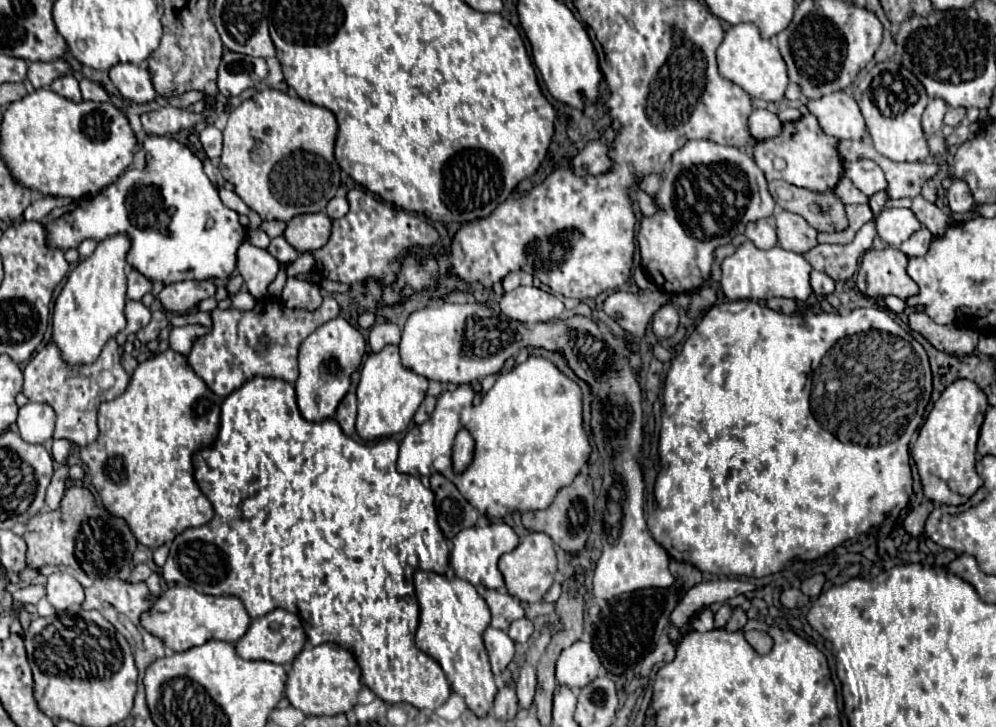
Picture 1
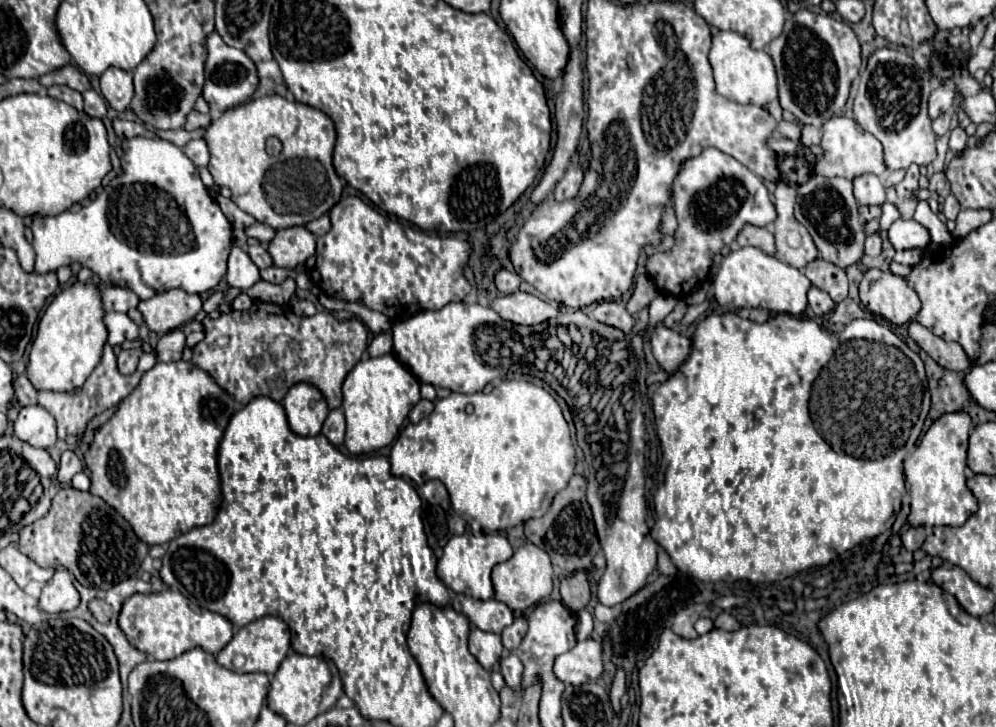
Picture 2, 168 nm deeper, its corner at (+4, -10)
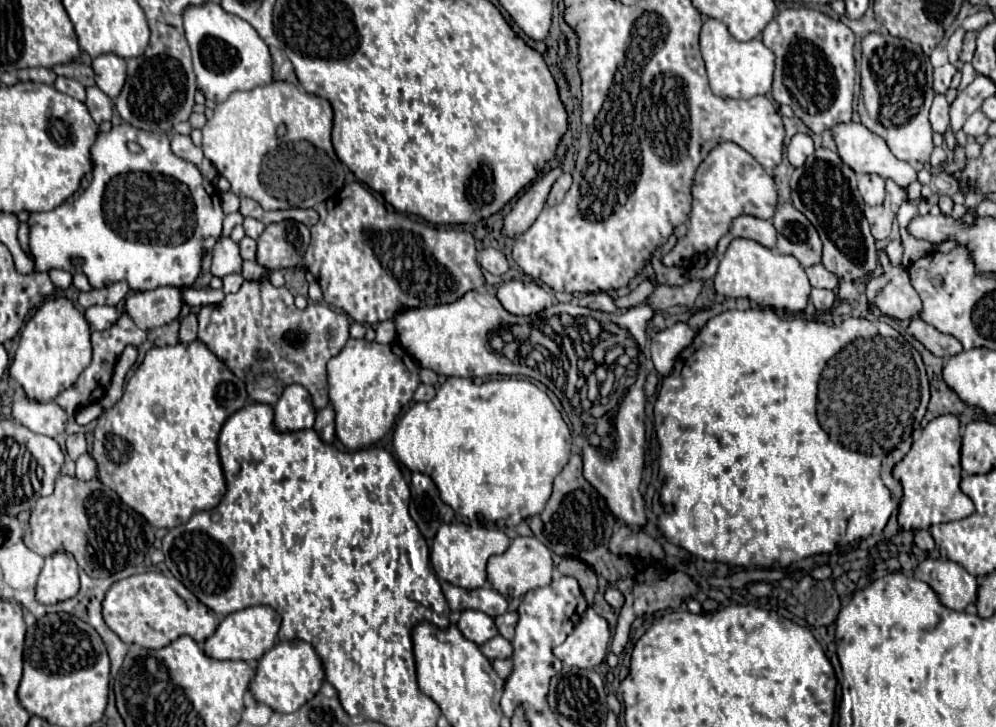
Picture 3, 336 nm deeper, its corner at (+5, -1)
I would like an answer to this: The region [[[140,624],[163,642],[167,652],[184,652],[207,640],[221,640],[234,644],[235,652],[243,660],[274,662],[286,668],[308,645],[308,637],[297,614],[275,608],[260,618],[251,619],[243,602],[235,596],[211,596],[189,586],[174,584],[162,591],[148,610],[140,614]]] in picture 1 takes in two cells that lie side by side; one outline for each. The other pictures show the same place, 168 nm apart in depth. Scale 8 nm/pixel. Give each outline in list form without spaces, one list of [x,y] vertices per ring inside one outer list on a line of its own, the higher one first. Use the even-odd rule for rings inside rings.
[[[171,584],[152,601],[147,611],[140,614],[144,630],[159,638],[167,652],[184,652],[192,646],[201,646],[207,640],[221,640],[236,644],[236,639],[247,631],[251,617],[243,602],[235,596],[211,596],[197,592],[189,586]]]
[[[275,608],[260,618],[252,619],[251,623],[248,623],[247,631],[236,639],[234,648],[243,660],[263,660],[288,668],[296,654],[308,645],[307,641],[308,637],[305,635],[299,616],[283,608]]]

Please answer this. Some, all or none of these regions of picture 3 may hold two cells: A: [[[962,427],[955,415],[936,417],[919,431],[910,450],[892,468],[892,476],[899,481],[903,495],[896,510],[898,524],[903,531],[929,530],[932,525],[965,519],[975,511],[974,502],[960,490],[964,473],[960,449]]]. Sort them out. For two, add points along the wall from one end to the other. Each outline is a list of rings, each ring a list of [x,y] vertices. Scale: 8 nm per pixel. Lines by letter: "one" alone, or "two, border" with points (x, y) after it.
A: one

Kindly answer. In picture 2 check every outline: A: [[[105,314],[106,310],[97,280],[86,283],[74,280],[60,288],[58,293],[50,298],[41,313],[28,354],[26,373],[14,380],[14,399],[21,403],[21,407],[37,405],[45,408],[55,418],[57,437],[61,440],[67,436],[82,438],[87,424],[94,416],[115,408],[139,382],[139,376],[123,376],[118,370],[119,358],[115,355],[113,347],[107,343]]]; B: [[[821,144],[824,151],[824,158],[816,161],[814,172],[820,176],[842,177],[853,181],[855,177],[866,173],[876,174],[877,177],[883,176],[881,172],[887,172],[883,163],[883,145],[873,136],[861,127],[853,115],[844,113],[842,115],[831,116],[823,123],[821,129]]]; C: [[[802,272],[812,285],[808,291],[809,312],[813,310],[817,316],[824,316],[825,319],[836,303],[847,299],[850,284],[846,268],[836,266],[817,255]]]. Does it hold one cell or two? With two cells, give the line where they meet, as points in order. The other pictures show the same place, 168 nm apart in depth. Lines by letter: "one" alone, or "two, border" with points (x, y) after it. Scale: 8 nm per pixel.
A: two, border (106, 342), (100, 360), (79, 387), (67, 391), (38, 389), (28, 379), (26, 373)
B: one
C: two, border (812, 286), (814, 285), (822, 289), (836, 302)

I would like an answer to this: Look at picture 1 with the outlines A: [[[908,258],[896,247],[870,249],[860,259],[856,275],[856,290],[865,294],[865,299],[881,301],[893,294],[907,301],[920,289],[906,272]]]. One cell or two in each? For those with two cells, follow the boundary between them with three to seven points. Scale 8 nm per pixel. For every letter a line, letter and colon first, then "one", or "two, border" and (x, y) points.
A: one

